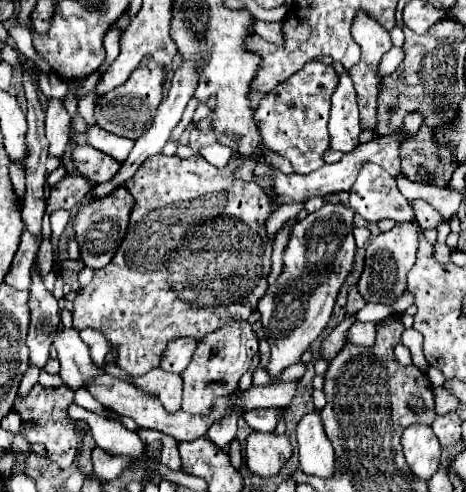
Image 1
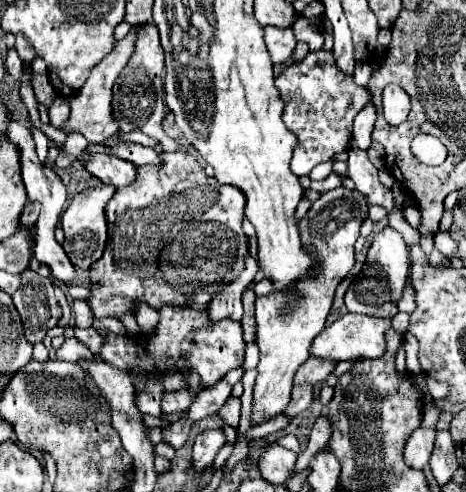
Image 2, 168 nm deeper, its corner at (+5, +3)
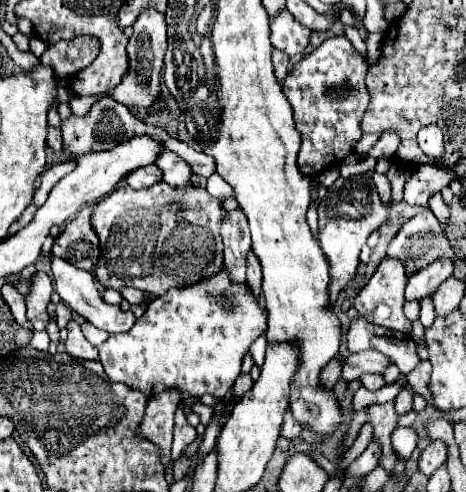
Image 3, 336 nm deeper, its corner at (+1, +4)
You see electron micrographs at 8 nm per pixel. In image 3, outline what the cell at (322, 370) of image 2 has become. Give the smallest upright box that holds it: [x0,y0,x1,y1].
[342,350,390,380]

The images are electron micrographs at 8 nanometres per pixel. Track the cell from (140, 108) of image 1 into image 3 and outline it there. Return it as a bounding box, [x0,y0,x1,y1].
[108,8,166,106]

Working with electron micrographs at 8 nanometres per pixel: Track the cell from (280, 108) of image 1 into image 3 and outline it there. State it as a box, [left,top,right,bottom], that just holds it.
[282,36,370,178]

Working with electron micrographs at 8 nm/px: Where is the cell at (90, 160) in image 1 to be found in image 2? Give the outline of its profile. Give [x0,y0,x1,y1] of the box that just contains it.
[84,153,136,187]

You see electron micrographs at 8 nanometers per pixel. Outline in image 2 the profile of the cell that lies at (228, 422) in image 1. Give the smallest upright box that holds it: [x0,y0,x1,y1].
[192,429,226,471]

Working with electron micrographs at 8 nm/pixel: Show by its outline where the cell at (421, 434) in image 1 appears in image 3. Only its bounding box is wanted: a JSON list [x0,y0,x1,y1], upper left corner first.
[420,440,448,476]

